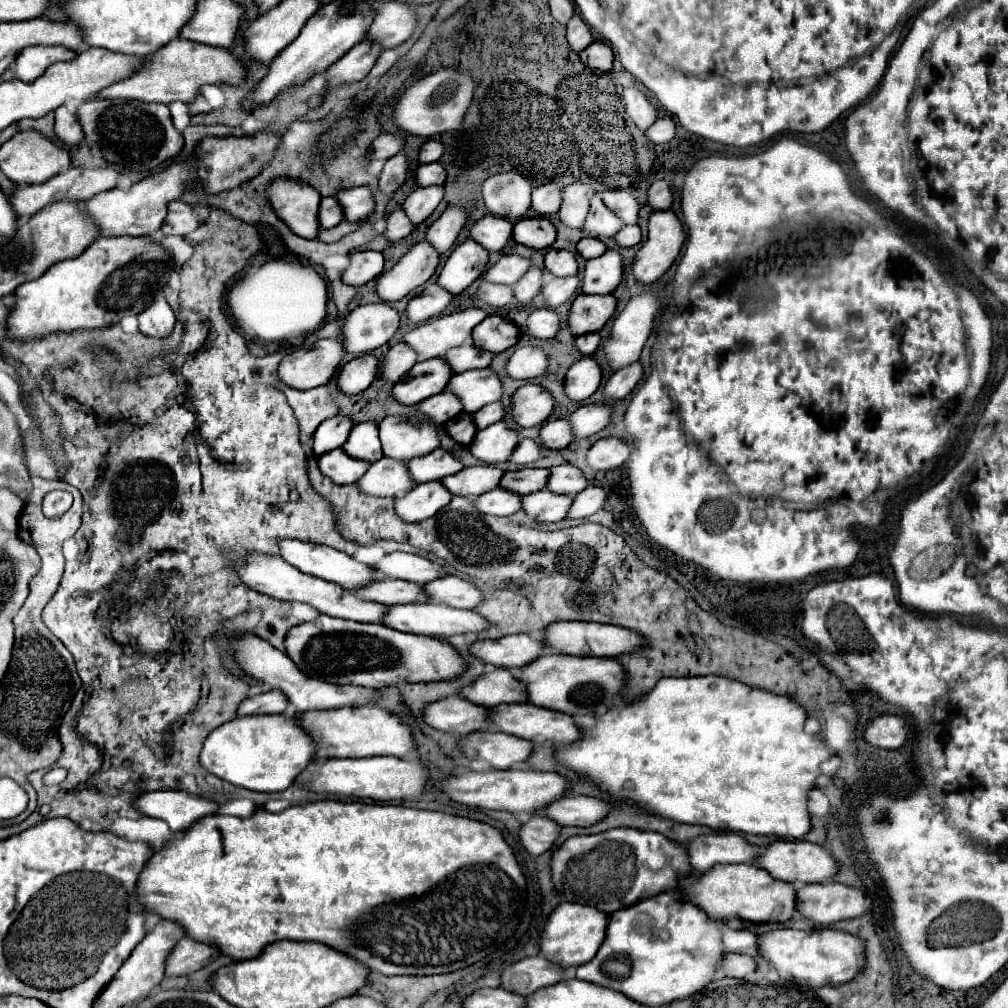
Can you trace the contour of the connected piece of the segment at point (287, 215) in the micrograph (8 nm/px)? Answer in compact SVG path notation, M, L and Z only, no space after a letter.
M273 181L269 187L269 199L275 213L291 225L293 233L315 239L319 225L319 201L321 195L297 181Z

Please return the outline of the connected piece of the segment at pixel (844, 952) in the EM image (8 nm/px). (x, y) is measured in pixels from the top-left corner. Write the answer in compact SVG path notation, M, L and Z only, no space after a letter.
M777 929L759 937L761 955L773 963L781 979L801 981L811 987L843 985L859 977L865 969L865 941L837 929Z

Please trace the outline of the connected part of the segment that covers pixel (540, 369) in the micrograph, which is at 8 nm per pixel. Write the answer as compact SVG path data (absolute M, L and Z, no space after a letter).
M519 347L507 361L507 373L513 379L535 379L547 371L549 357L541 347Z

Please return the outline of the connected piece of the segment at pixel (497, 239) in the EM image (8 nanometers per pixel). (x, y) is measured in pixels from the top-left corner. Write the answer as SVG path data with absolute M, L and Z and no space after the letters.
M487 215L471 227L471 239L479 241L489 251L501 251L513 237L513 221L497 215Z

